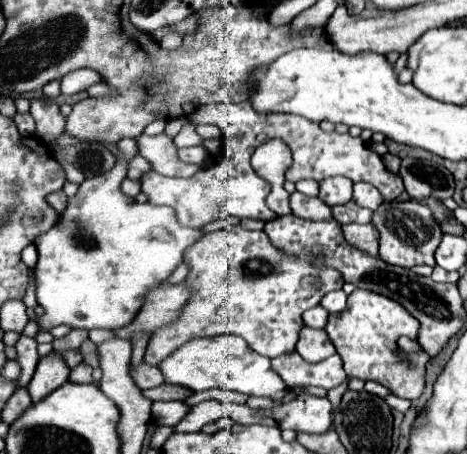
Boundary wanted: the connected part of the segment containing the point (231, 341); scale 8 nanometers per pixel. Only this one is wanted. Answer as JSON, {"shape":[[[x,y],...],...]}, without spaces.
{"shape":[[[213,335],[213,337],[197,337],[193,341],[187,341],[185,345],[181,345],[181,349],[165,357],[159,369],[165,377],[165,383],[181,385],[191,391],[223,387],[255,397],[265,395],[275,401],[281,401],[281,397],[287,393],[281,377],[271,369],[269,359],[249,349],[249,345],[237,335]]]}

